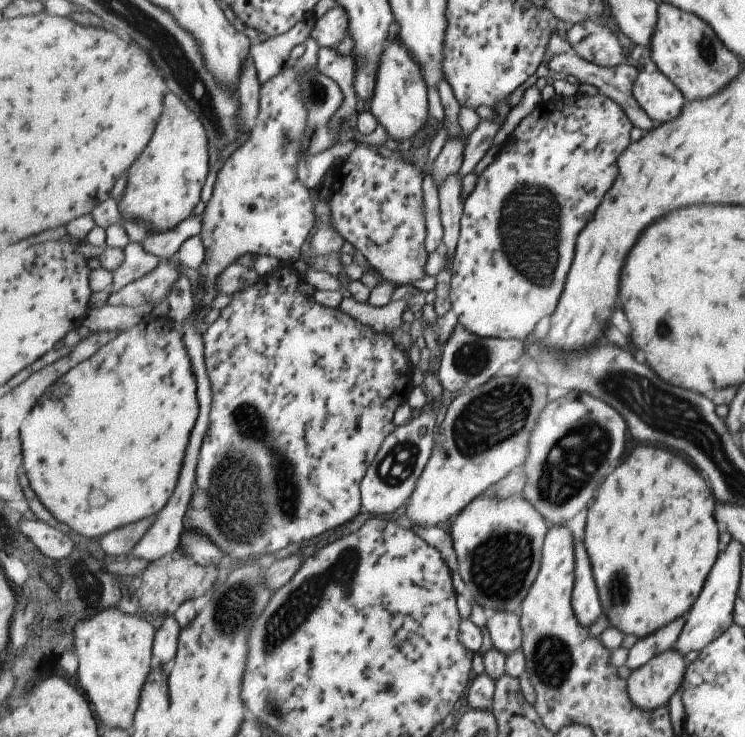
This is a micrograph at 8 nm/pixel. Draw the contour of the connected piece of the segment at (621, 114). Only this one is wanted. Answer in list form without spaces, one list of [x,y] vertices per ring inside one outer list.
[[[599,93],[593,96],[577,94],[571,98],[553,98],[548,102],[541,101],[541,104],[527,115],[501,144],[502,148],[495,162],[486,168],[480,175],[475,190],[465,200],[464,215],[462,218],[462,229],[454,263],[450,273],[450,301],[455,313],[458,314],[458,322],[463,324],[467,330],[473,331],[482,337],[504,338],[504,339],[525,339],[535,326],[541,322],[541,318],[551,316],[557,310],[559,298],[565,290],[565,280],[571,270],[571,264],[575,260],[575,246],[581,230],[587,226],[587,222],[593,218],[595,210],[603,202],[605,194],[613,188],[615,180],[619,178],[619,160],[624,150],[632,144],[632,130],[635,128],[632,119],[628,117],[624,108],[606,94]]]

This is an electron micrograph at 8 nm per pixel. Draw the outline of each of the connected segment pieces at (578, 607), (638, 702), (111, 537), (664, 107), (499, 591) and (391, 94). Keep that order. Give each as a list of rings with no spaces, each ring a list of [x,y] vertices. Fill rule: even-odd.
[[[576,538],[576,586],[572,592],[572,605],[578,621],[586,627],[593,626],[603,612],[599,588],[596,585],[592,562],[584,539]]]
[[[671,647],[631,672],[627,678],[628,691],[635,706],[646,711],[652,711],[668,704],[669,698],[684,684],[688,666],[683,655],[681,651]]]
[[[153,515],[105,534],[101,538],[101,547],[104,552],[115,556],[132,553],[144,534],[154,525],[156,518],[157,515]]]
[[[640,72],[634,84],[634,95],[657,122],[675,120],[688,102],[680,87],[663,72]]]
[[[483,493],[471,501],[452,522],[450,534],[458,554],[458,571],[465,582],[466,594],[486,612],[508,610],[521,617],[524,600],[540,573],[542,550],[550,531],[545,520],[544,514],[522,495],[500,499],[495,493]]]
[[[397,38],[387,46],[387,52],[380,62],[375,94],[370,101],[371,112],[387,130],[387,134],[397,140],[411,138],[417,130],[427,126],[425,122],[429,116],[429,100],[427,100],[427,84],[425,84],[422,66]]]

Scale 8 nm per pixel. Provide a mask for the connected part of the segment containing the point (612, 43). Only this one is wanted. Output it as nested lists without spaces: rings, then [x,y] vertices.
[[[589,20],[572,25],[567,32],[567,41],[573,53],[589,62],[614,67],[625,61],[617,32],[605,21]]]

